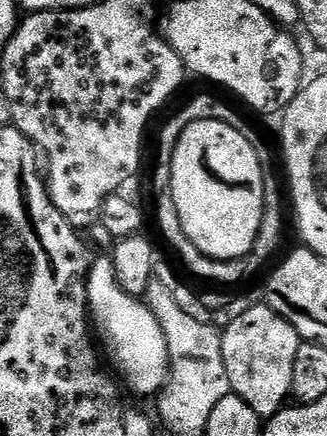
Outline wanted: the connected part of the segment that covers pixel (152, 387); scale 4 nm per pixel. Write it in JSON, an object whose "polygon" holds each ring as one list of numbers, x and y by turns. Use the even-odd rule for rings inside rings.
{"polygon":[[95,257,86,276,86,304,97,337,106,341,106,350,118,369,117,377,130,385,134,394,157,395,166,384,170,361,160,324,141,297,125,294,114,275,109,257]]}

